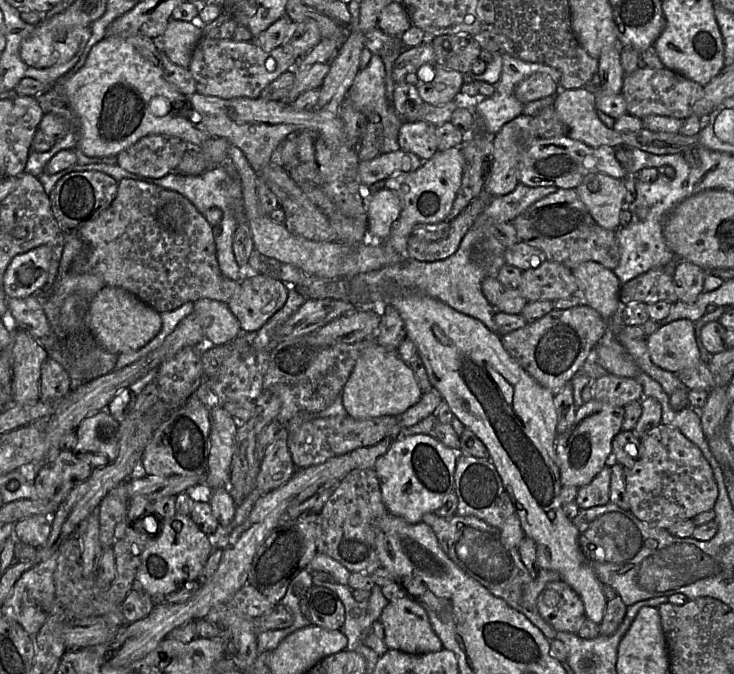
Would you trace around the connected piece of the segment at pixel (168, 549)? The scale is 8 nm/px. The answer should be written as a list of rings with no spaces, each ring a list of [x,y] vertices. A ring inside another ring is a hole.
[[[175,514],[174,516],[164,518],[160,521],[161,526],[161,531],[159,535],[155,538],[152,538],[151,541],[147,544],[147,546],[144,548],[144,550],[141,552],[140,555],[140,566],[137,571],[137,576],[136,576],[136,585],[142,589],[144,592],[149,594],[151,597],[164,597],[180,587],[182,587],[185,583],[195,581],[198,579],[199,575],[203,571],[210,555],[212,554],[212,549],[213,549],[213,539],[212,537],[207,536],[203,531],[200,530],[200,528],[195,524],[195,522],[191,519],[190,515],[189,516],[184,516],[180,514]]]

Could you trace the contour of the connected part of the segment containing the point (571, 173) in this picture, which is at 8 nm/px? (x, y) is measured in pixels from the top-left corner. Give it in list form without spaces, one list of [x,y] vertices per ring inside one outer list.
[[[568,136],[537,137],[526,146],[520,157],[520,183],[529,187],[575,189],[587,175],[595,173],[604,173],[622,180],[627,172],[616,160],[614,151],[610,146],[593,148]]]

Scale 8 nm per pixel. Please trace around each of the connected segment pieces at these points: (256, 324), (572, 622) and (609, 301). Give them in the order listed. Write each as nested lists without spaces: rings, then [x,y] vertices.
[[[249,273],[227,305],[243,332],[256,333],[283,307],[287,297],[288,285],[278,278]]]
[[[563,580],[548,583],[537,601],[541,617],[555,630],[577,634],[586,619],[580,596]]]
[[[588,261],[572,270],[582,295],[581,304],[588,304],[604,319],[609,319],[620,306],[622,284],[615,273],[603,265]]]

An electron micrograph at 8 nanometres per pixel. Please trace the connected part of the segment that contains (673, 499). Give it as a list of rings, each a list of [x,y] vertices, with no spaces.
[[[663,424],[640,438],[642,456],[633,467],[623,467],[629,511],[654,527],[668,529],[674,523],[693,519],[712,510],[718,487],[712,469],[699,448],[678,429]]]

